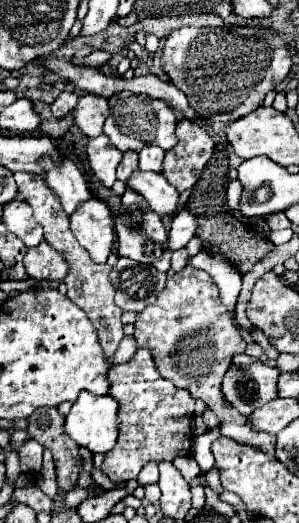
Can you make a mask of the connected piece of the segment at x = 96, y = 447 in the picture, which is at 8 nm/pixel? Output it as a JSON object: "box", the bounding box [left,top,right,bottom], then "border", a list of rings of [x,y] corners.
{"box":[64,391,118,453],"border":[[[80,391],[70,413],[64,419],[64,433],[80,447],[88,447],[92,453],[106,453],[114,447],[118,437],[116,427],[118,401],[112,395],[92,395],[90,391]]]}

